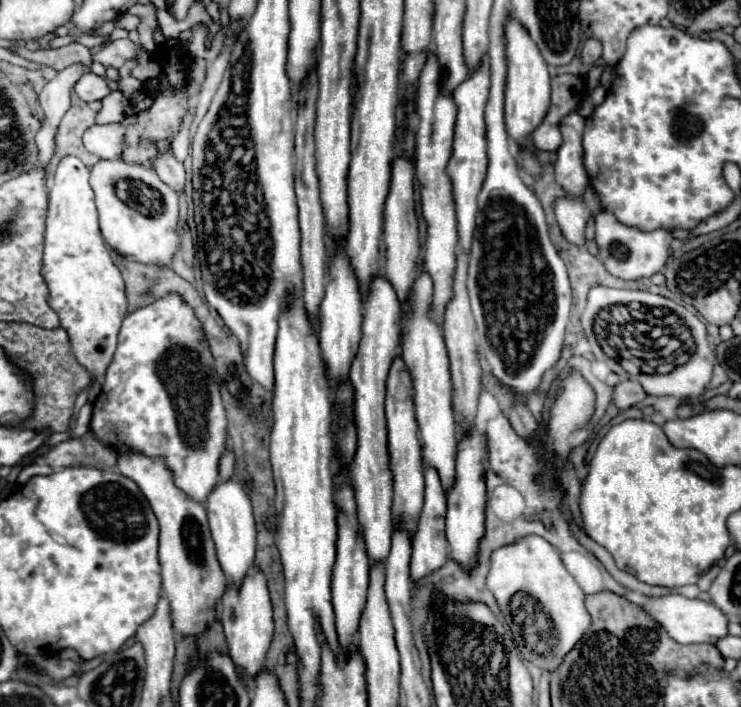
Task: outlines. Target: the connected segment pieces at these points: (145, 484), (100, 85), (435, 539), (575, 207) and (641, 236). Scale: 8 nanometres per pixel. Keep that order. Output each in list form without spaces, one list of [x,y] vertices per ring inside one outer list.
[[[120,454],[118,470],[122,476],[134,480],[160,524],[160,548],[158,558],[162,566],[162,590],[170,602],[172,628],[178,636],[200,636],[216,622],[218,600],[226,592],[226,578],[218,566],[214,554],[214,542],[210,538],[206,508],[200,502],[190,502],[182,490],[178,490],[170,478],[170,470],[162,466],[160,458],[146,458],[140,454]]]
[[[86,72],[78,84],[74,86],[76,94],[84,100],[84,102],[92,102],[92,100],[104,100],[108,94],[110,94],[110,86],[104,78],[92,74],[92,72]]]
[[[424,468],[424,478],[426,478],[426,498],[424,498],[424,508],[420,514],[418,530],[412,538],[412,560],[410,560],[410,578],[412,582],[418,582],[432,572],[440,570],[446,560],[448,560],[448,542],[444,534],[444,518],[446,518],[446,492],[440,484],[438,472],[434,468]]]
[[[592,188],[586,190],[582,198],[560,198],[554,202],[556,220],[562,228],[562,234],[572,244],[584,244],[584,228],[588,222],[588,216],[602,212],[602,206],[594,194]]]
[[[602,212],[600,214],[600,228],[596,228],[596,242],[598,242],[598,258],[602,260],[604,268],[622,280],[638,280],[638,278],[650,278],[658,272],[662,272],[668,256],[670,256],[670,242],[674,236],[666,230],[654,230],[654,232],[642,232],[638,228],[630,228],[620,224],[614,214]]]

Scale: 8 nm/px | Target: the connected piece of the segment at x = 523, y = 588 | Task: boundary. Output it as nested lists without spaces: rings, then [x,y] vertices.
[[[526,536],[516,544],[496,550],[486,586],[494,594],[524,660],[548,672],[554,672],[562,664],[592,622],[584,606],[586,594],[606,590],[602,568],[588,556],[576,550],[562,554],[540,536]]]

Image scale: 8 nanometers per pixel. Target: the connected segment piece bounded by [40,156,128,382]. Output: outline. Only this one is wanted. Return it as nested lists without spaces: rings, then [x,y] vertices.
[[[66,156],[52,178],[50,184],[50,200],[48,200],[48,218],[44,232],[44,254],[42,254],[42,278],[48,286],[48,304],[58,314],[60,326],[68,332],[72,352],[82,368],[90,374],[92,380],[102,382],[108,364],[116,352],[116,340],[120,332],[120,324],[128,314],[128,300],[124,290],[124,280],[120,270],[114,266],[104,238],[98,228],[98,212],[94,204],[94,190],[88,184],[90,170],[74,156]]]

